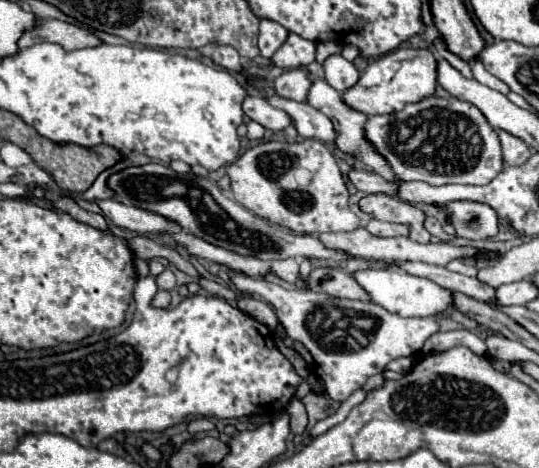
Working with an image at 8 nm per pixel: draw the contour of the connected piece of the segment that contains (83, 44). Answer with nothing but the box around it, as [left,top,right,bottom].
[19,18,103,50]

